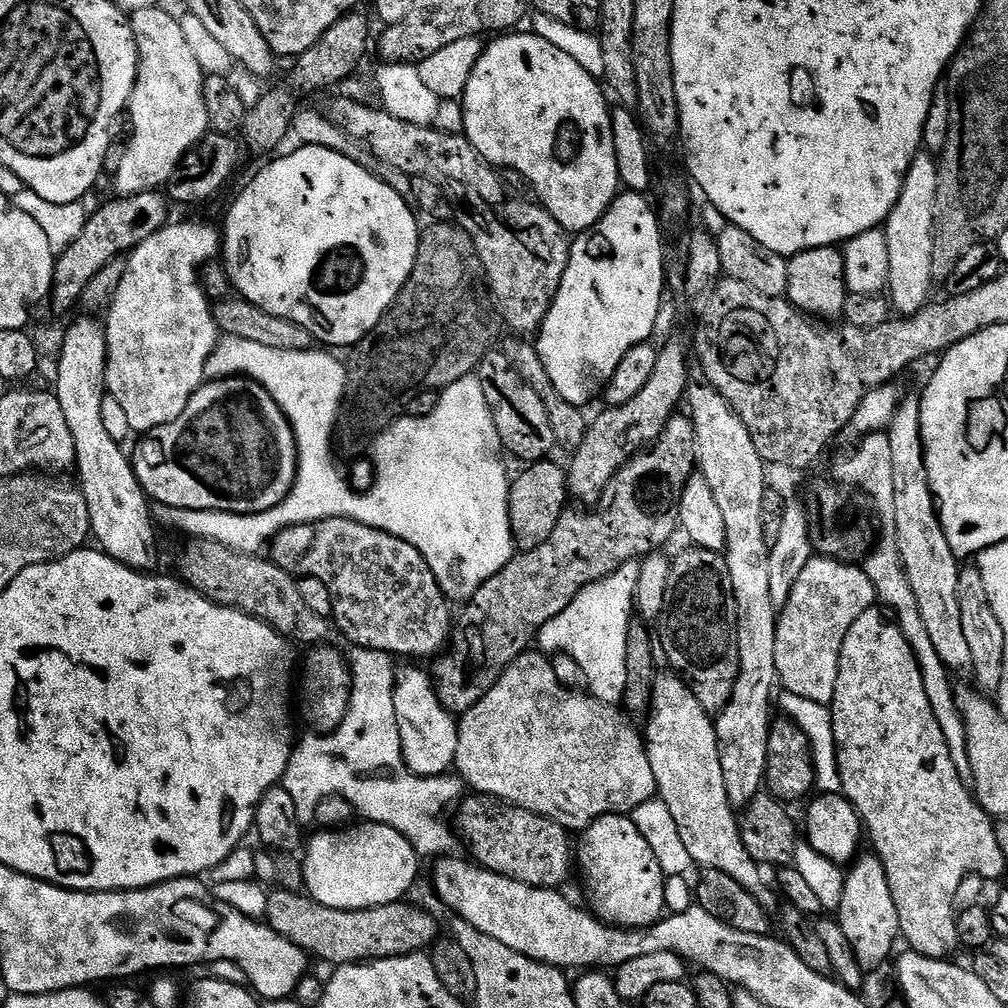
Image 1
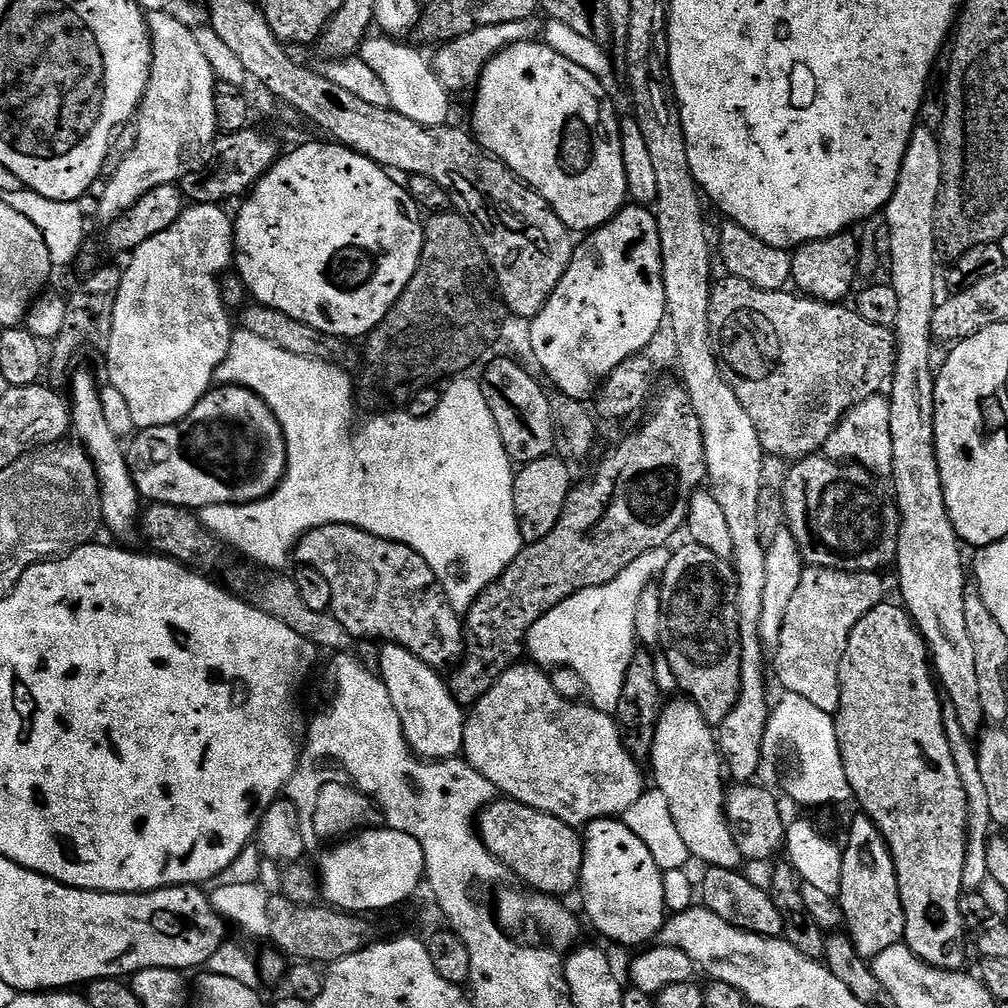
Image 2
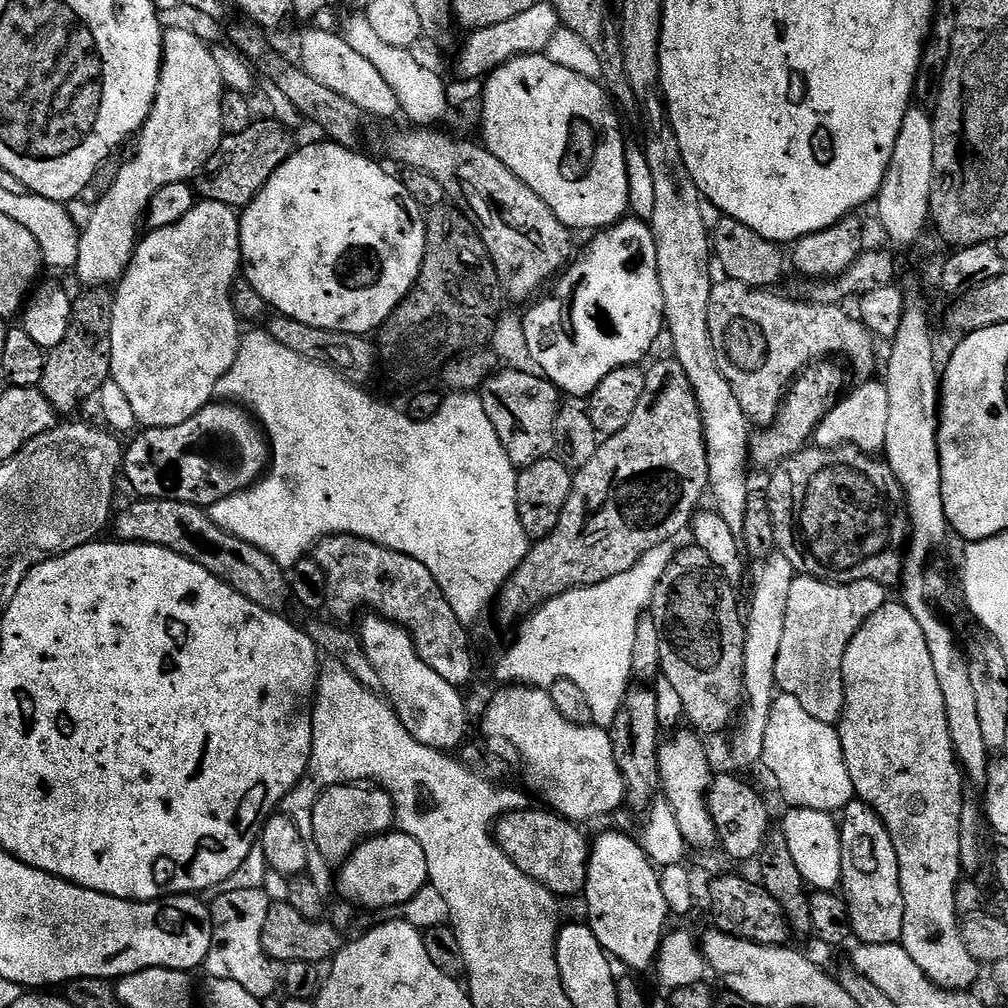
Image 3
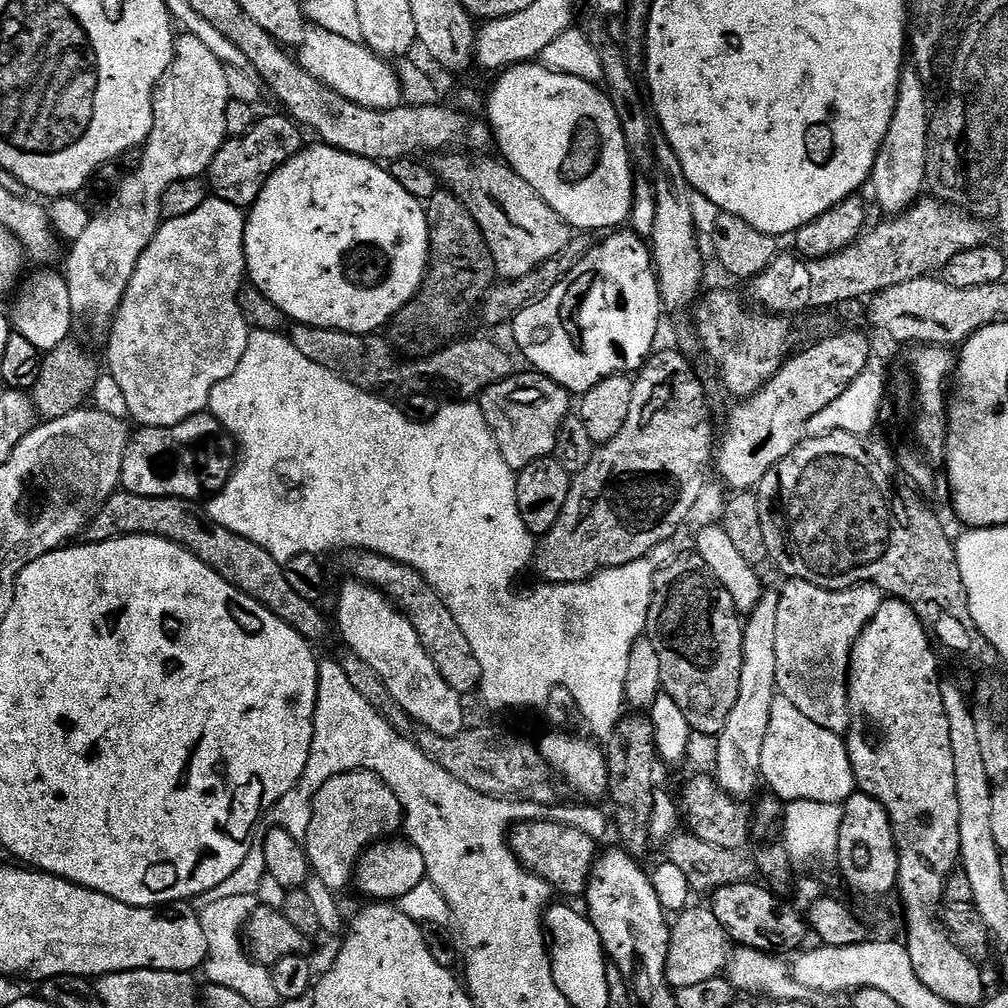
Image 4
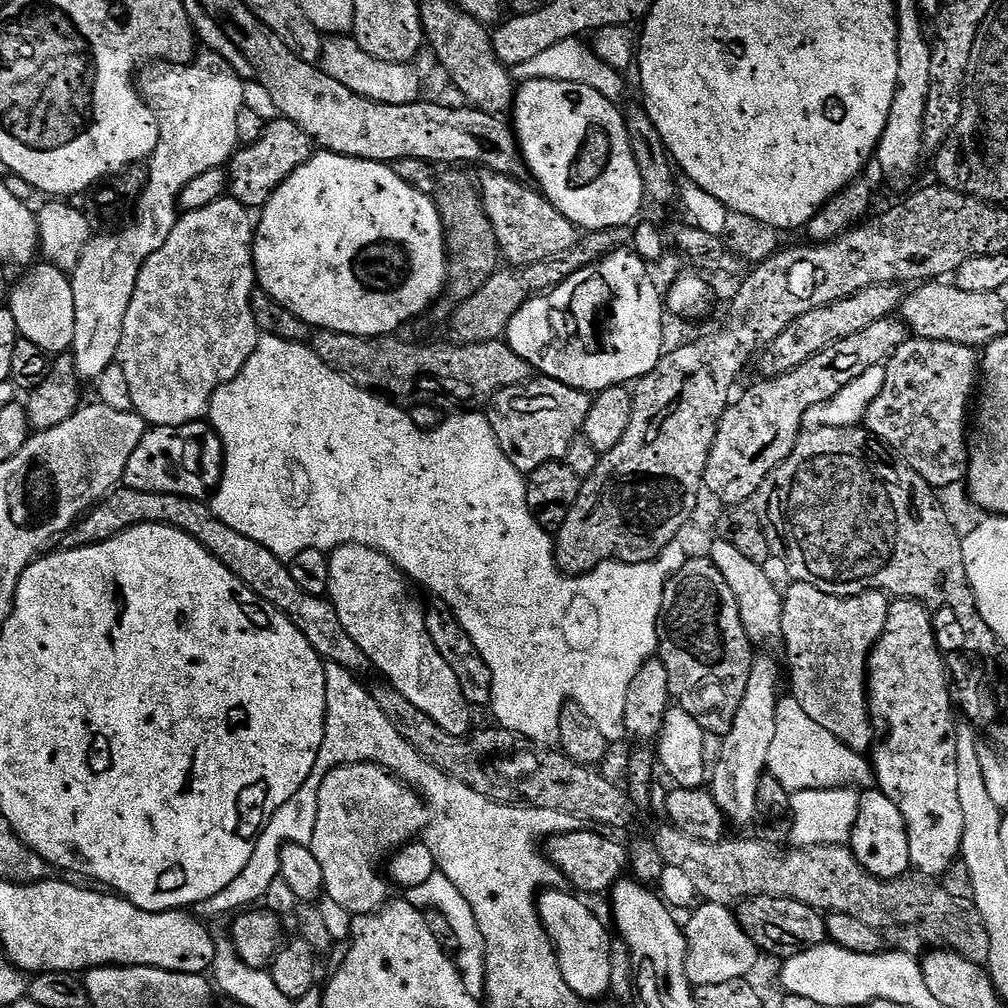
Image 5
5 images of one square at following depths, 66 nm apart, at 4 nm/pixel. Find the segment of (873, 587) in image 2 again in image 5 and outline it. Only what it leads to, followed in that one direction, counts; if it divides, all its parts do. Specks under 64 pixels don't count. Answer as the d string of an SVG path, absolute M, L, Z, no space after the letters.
M793 583L789 592L783 593L784 609L782 610L782 645L788 655L788 672L786 668L786 680L792 683L790 696L797 700L802 710L823 729L828 730L835 738L840 739L850 750L861 754L867 753L874 743L872 735L872 716L868 712L868 655L872 653L872 647L878 642L883 634L888 617L889 597L883 592L859 592L857 596L831 596L822 590L818 590L809 584Z

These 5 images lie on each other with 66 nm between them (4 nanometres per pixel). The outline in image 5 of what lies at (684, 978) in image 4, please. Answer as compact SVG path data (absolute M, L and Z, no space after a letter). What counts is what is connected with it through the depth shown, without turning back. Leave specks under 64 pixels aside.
M726 904L699 905L701 908L683 925L682 931L686 938L686 978L694 986L713 984L714 982L730 982L743 980L748 971L762 956L755 942L742 930L736 913Z

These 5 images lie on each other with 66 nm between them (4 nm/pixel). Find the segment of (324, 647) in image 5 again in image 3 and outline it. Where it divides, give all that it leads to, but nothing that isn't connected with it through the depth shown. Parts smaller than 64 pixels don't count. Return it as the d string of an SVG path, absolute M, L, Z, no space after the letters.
M136 498L129 508L115 513L111 521L111 531L116 531L115 539L125 544L149 544L174 550L182 558L190 558L198 566L210 570L222 582L238 590L250 602L266 610L280 614L290 604L290 589L285 569L281 568L270 554L258 550L250 542L238 538L233 532L222 530L211 515L201 505L162 498Z

